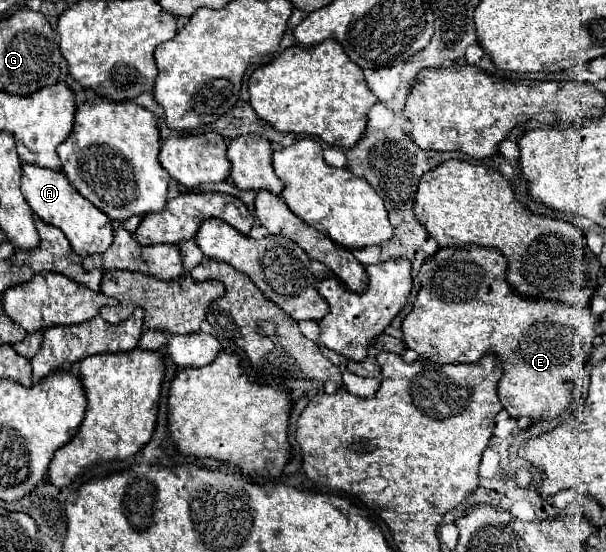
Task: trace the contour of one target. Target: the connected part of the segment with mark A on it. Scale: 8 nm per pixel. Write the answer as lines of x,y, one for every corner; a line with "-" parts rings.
22,164
22,194
38,218
58,226
66,234
76,254
90,256
110,248
114,234
110,218
96,206
92,206
90,200
80,196
78,190
68,182
68,178
62,172
42,168
36,164

